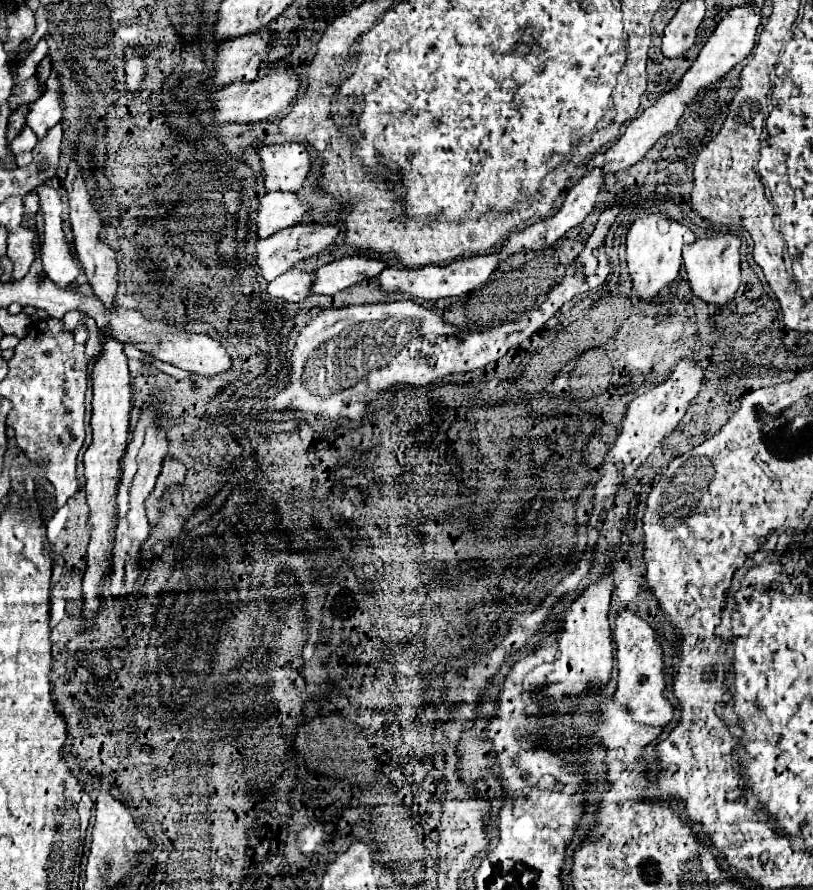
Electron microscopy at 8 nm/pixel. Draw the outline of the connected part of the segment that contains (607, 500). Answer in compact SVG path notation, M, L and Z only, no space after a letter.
M683 358L673 374L657 388L645 392L643 396L635 398L623 418L623 430L617 436L617 442L609 448L605 464L603 464L603 478L599 480L597 488L595 488L595 502L593 502L593 520L587 526L587 534L589 534L589 544L595 546L597 538L599 538L599 514L613 502L617 490L629 482L635 474L635 470L647 460L647 456L653 452L653 448L665 440L667 436L671 436L677 428L677 424L681 422L681 418L685 416L691 400L699 394L701 390L701 382L703 382L703 370L695 360Z

